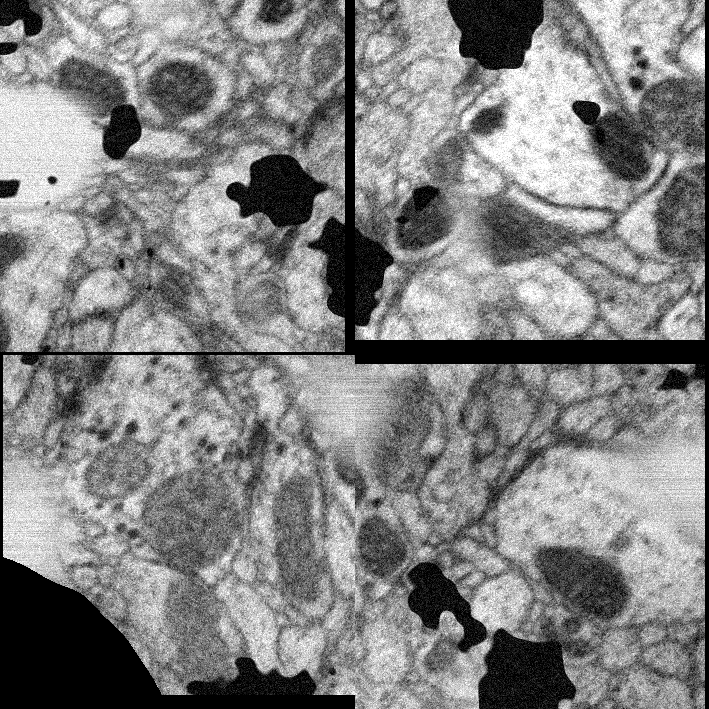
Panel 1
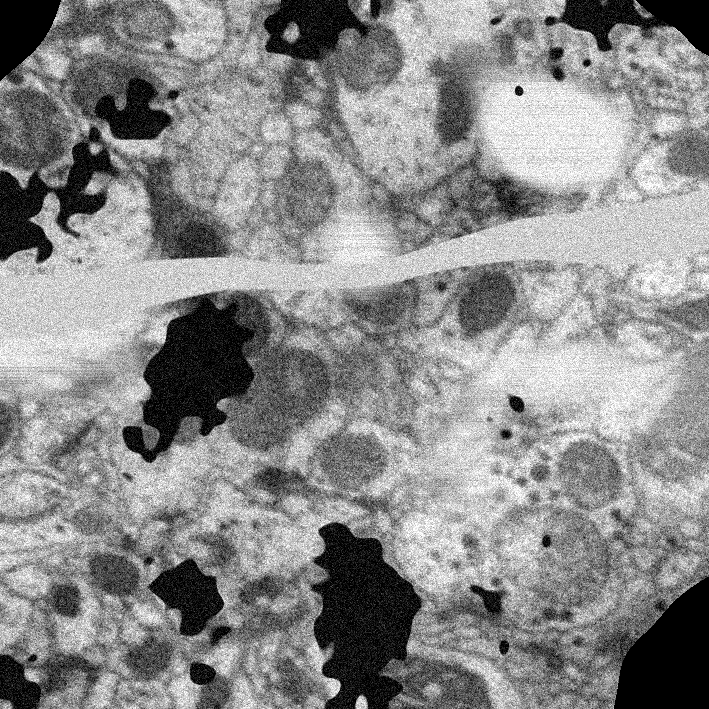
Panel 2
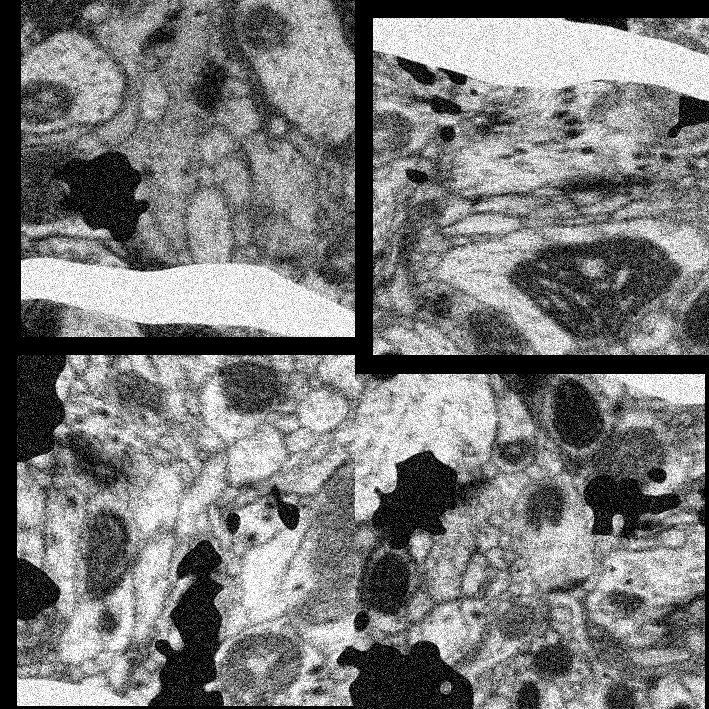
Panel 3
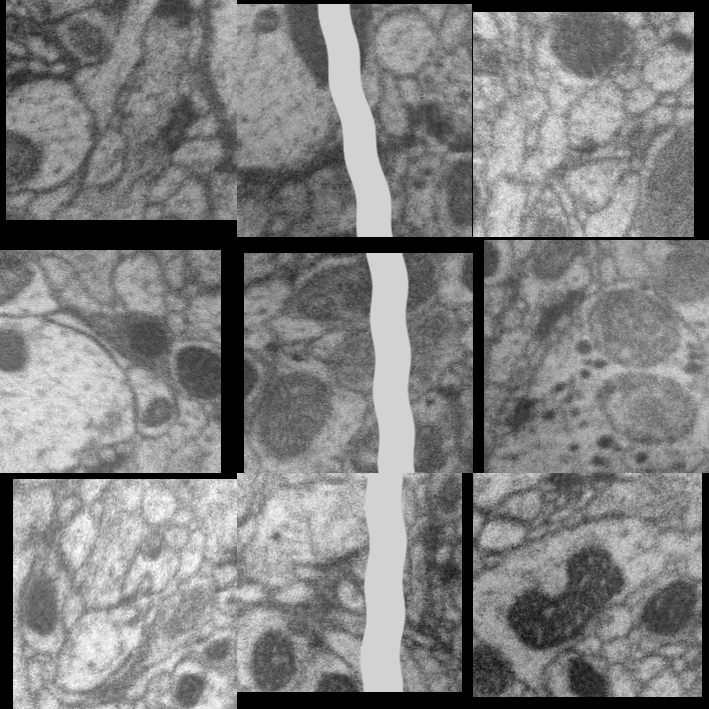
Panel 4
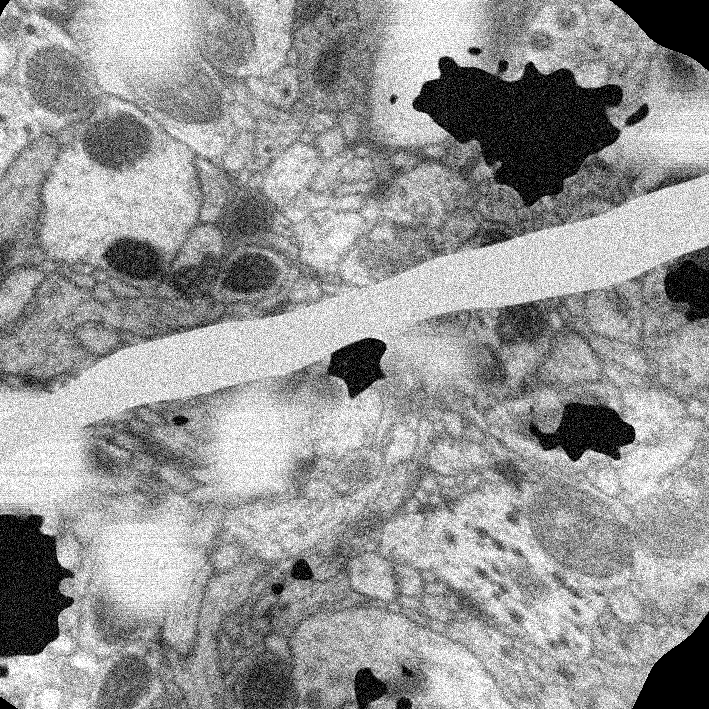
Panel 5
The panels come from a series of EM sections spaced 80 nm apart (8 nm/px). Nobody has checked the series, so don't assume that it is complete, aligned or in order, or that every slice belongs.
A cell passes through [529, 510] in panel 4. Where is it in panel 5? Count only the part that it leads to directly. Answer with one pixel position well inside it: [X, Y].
[408, 581]

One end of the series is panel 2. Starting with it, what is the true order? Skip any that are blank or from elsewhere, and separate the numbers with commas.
2, 3, 4, 1, 5

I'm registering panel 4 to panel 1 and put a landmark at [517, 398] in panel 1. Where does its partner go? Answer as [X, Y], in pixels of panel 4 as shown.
[232, 210]

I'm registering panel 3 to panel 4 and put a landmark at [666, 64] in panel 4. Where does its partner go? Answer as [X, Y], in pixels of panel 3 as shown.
[322, 403]

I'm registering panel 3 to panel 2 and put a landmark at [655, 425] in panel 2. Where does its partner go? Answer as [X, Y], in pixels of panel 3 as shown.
[306, 588]

